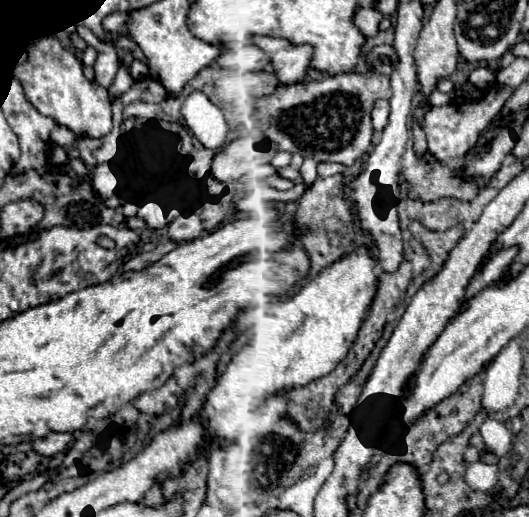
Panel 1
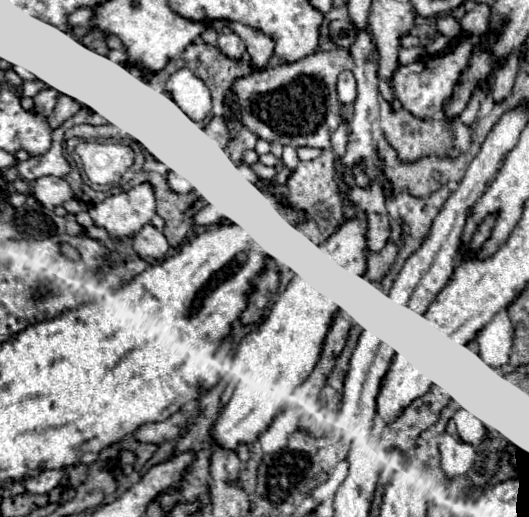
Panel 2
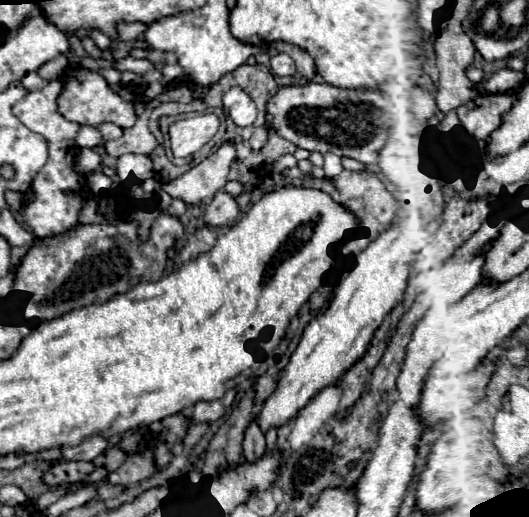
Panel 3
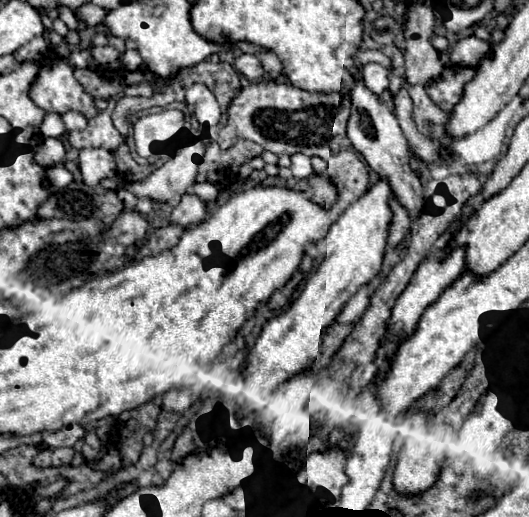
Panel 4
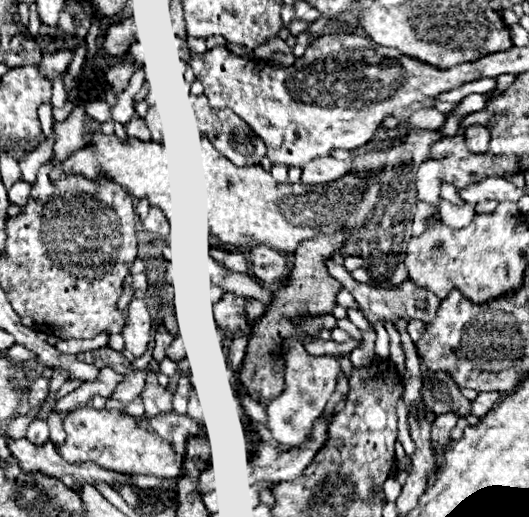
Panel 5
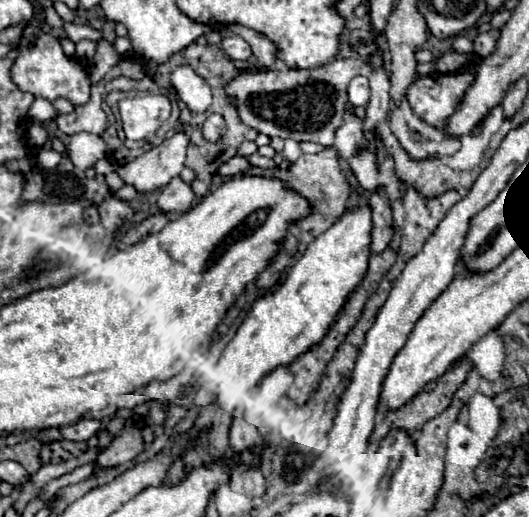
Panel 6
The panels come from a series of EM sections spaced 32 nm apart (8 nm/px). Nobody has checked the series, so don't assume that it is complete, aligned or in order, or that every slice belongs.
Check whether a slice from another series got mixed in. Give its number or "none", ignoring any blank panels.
5

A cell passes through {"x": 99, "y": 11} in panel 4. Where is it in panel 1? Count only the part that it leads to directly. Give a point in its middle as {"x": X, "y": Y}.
{"x": 116, "y": 23}

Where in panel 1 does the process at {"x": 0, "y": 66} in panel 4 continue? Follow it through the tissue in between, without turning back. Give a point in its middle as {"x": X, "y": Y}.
{"x": 53, "y": 82}

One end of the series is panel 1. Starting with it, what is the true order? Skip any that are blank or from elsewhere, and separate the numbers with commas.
1, 2, 6, 3, 4

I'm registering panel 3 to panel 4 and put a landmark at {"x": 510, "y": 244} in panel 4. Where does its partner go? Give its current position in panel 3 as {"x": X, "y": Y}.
{"x": 525, "y": 258}

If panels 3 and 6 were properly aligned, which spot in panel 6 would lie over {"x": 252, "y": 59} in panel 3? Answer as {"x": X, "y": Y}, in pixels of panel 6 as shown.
{"x": 203, "y": 39}

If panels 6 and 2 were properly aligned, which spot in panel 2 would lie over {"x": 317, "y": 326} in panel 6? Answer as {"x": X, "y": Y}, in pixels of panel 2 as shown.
{"x": 304, "y": 354}

